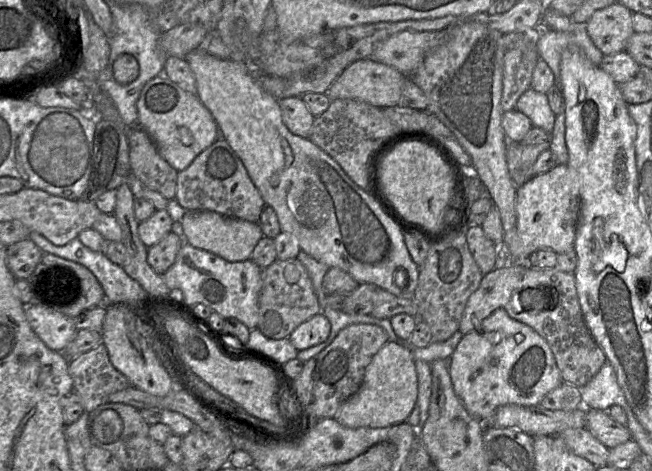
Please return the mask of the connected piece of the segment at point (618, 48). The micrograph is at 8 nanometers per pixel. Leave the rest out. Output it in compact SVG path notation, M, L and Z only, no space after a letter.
M615 2L593 13L585 29L603 55L625 51L634 33L632 13L626 6Z

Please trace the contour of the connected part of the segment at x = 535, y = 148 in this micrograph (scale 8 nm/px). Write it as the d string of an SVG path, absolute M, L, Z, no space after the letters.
M550 140L537 145L523 145L508 142L506 148L506 162L510 178L516 187L522 186L532 176L532 166L538 156L548 150Z

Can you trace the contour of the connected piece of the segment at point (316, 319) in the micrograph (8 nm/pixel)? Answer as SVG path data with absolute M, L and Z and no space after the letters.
M318 313L300 324L288 339L298 351L301 351L324 342L330 331L330 321L323 313Z

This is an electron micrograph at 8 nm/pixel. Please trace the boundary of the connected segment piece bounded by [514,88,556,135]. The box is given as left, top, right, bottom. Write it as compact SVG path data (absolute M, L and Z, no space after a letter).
M529 88L519 97L514 109L526 115L533 127L551 135L556 115L549 106L547 94Z

